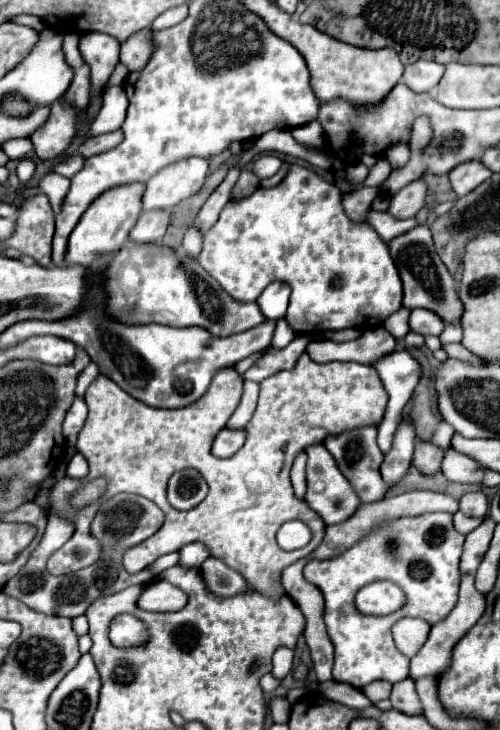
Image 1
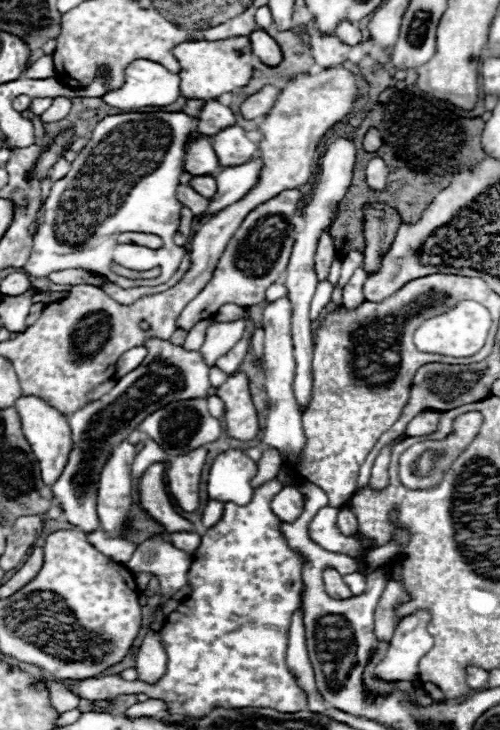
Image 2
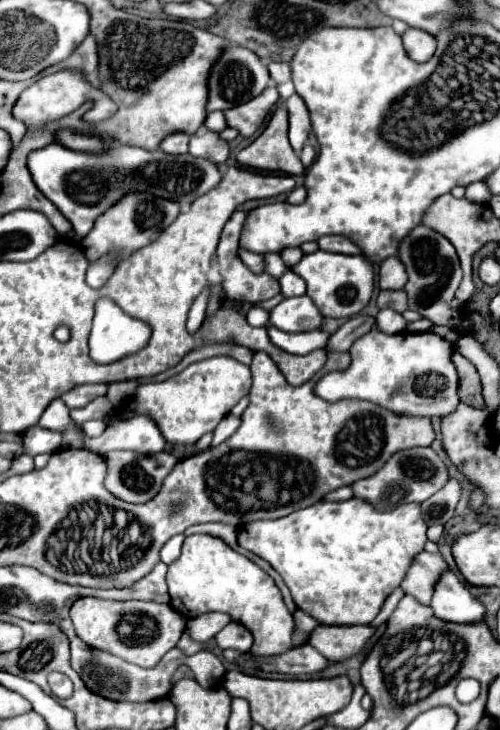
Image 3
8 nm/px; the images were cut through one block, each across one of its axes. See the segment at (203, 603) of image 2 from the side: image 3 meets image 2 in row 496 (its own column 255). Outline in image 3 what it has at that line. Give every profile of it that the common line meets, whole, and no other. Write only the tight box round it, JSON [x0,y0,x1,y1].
[238,248,265,273]

